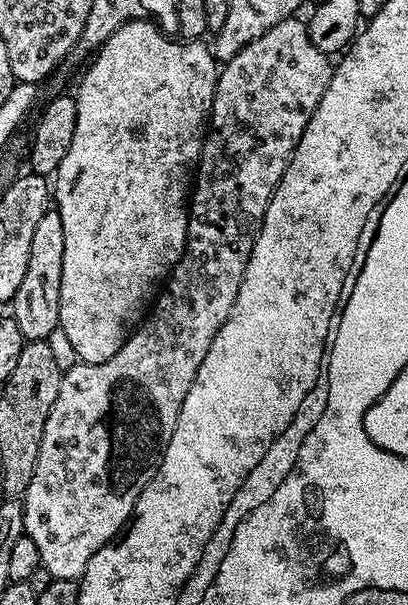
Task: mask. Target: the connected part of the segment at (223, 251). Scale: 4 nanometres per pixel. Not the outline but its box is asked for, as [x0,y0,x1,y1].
[23,17,334,580]

